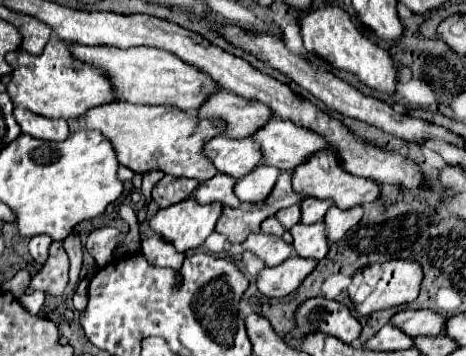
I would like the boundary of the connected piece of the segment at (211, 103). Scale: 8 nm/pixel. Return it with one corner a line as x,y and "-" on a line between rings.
218,91
214,93
196,113
200,119
224,119
228,123
224,135
234,137
234,139
242,139
242,137
252,137
252,133
256,129
262,129
270,119
272,119
272,111
268,109
268,105
260,105
258,101
246,101
246,97
228,93
228,91

